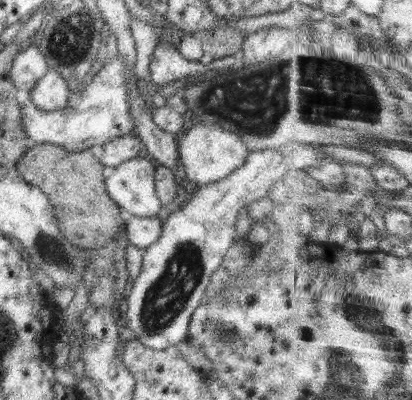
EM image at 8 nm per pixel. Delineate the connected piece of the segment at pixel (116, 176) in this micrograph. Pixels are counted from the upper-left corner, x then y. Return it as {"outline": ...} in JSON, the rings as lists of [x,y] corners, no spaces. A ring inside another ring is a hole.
{"outline":[[[143,153],[120,163],[105,179],[105,189],[127,216],[154,217],[162,208],[156,194],[155,176],[155,165]]]}

